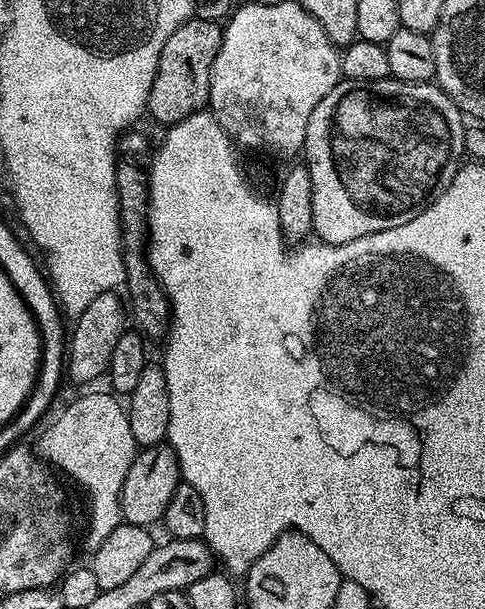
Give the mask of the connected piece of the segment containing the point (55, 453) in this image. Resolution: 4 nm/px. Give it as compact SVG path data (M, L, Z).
M88 389L85 395L80 395L44 432L40 435L40 451L38 450L39 458L43 459L45 463L51 465L57 472L65 471L82 490L88 494L88 548L89 552L94 552L102 545L102 541L106 541L106 537L110 537L110 533L114 533L114 529L119 527L122 522L122 516L120 513L120 494L122 493L122 485L126 481L126 477L130 473L130 465L134 465L136 456L138 454L138 448L134 441L134 433L130 433L130 421L128 420L128 413L125 404L121 402L115 394L104 391L92 391L96 389Z

